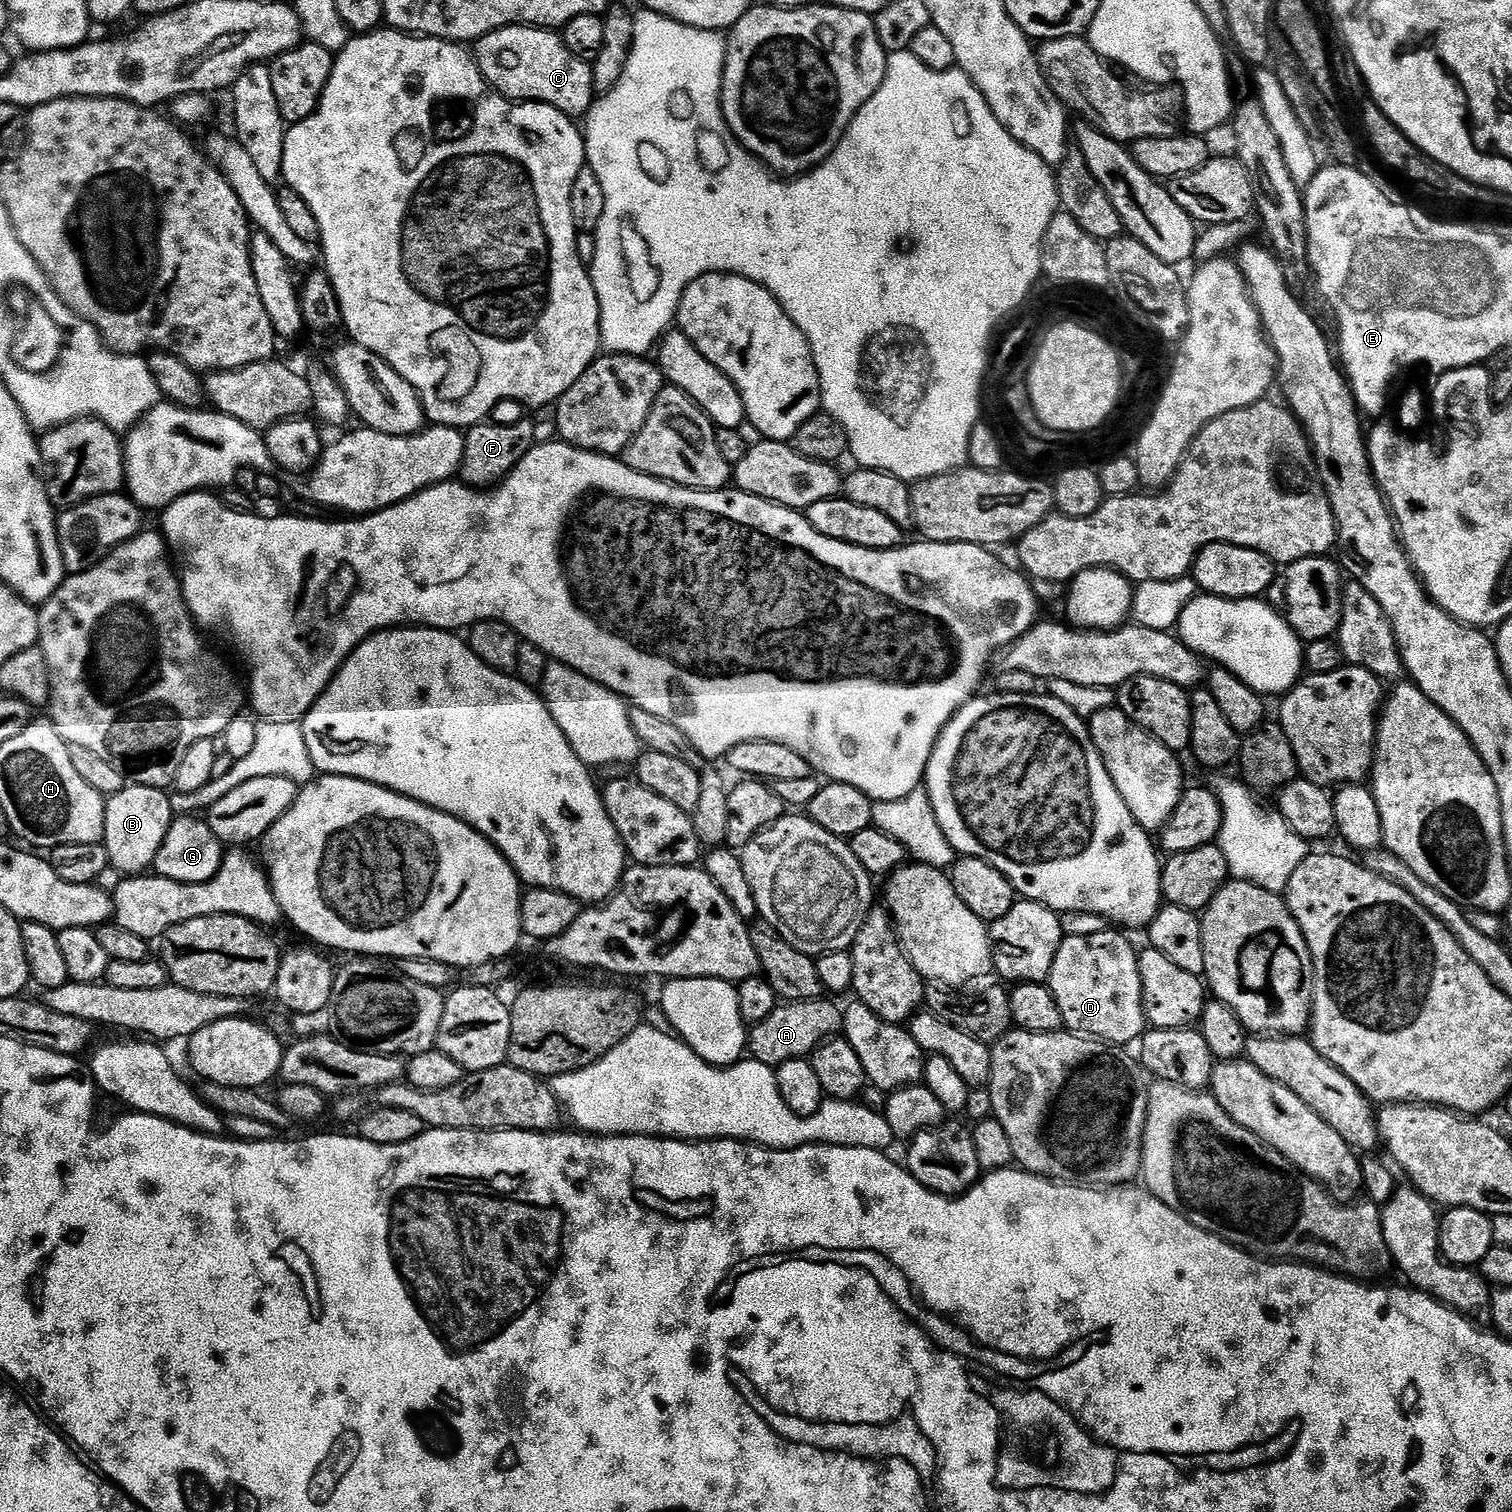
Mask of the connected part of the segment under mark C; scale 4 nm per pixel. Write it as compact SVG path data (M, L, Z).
M531 26L499 28L475 41L474 59L484 79L508 100L549 104L571 118L587 117L592 109L592 64L577 58L555 31Z

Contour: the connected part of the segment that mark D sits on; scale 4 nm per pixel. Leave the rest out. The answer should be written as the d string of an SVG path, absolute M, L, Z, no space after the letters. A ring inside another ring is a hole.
M1105 930L1098 934L1090 934L1086 938L1065 936L1060 941L1060 949L1054 958L1054 966L1048 975L1046 987L1052 991L1054 1002L1058 1002L1058 1010L1062 1010L1064 1028L1067 1031L1103 1040L1113 1046L1125 1046L1124 1044L1130 1043L1131 1040L1136 1042L1143 1037L1146 1031L1146 1017L1140 957L1137 949L1132 949L1131 942L1126 937L1119 936L1124 934L1116 932Z

